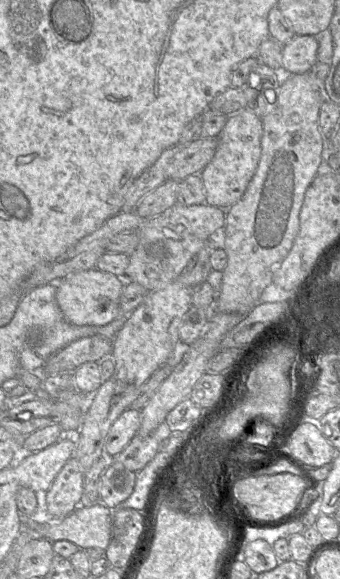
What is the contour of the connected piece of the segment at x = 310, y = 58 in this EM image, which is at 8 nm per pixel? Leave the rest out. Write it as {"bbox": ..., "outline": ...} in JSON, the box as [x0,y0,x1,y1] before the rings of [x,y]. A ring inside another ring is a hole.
{"bbox":[282,35,318,74],"outline":[[[295,35],[282,50],[282,67],[292,74],[310,72],[317,62],[318,41],[312,35]]]}

